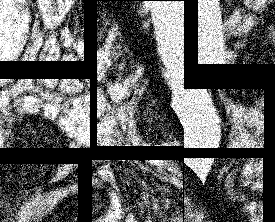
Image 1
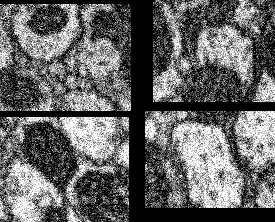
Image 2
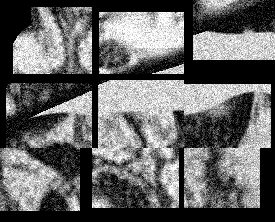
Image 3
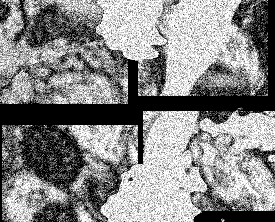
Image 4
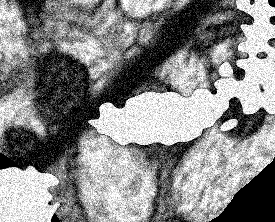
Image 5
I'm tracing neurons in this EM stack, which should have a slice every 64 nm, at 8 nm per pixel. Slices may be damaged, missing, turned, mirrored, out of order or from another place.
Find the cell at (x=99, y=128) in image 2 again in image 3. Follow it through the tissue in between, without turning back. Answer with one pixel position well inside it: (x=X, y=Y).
(x=115, y=147)

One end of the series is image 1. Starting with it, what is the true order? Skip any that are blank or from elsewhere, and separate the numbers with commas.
1, 5, 4, 2, 3

